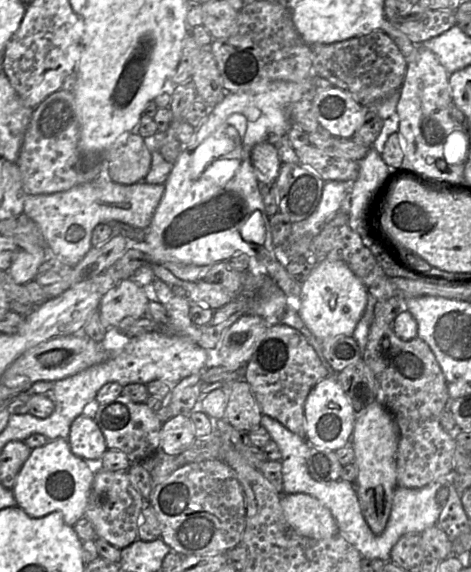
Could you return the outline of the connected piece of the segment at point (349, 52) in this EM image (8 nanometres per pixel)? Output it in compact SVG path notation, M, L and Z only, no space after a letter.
M382 31L331 44L313 44L310 50L313 76L322 77L331 86L344 90L365 108L371 109L400 91L407 62L395 42Z

